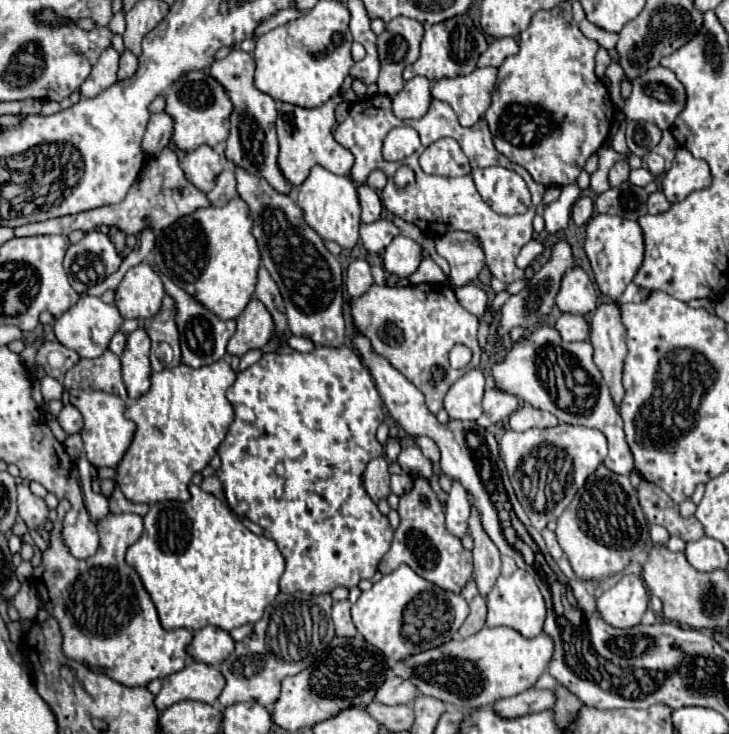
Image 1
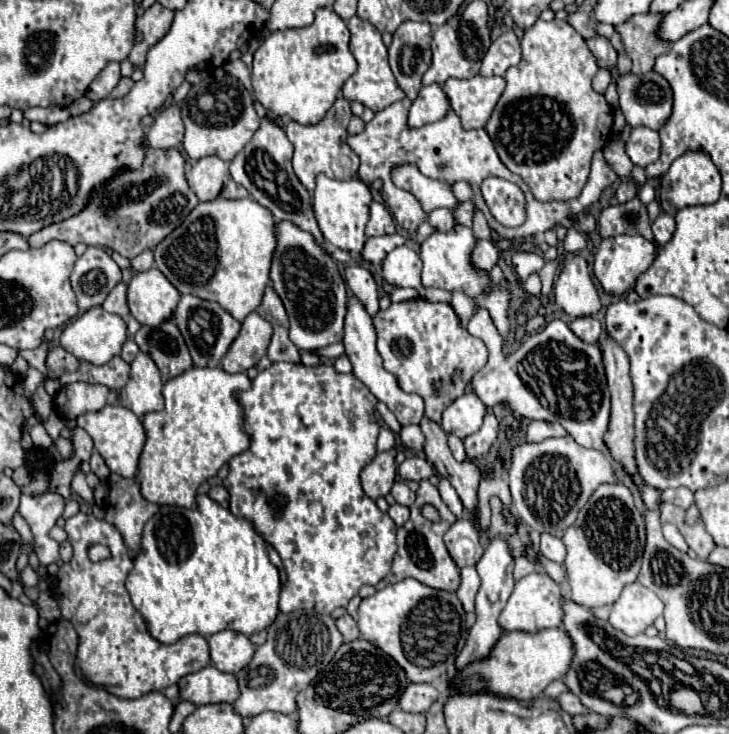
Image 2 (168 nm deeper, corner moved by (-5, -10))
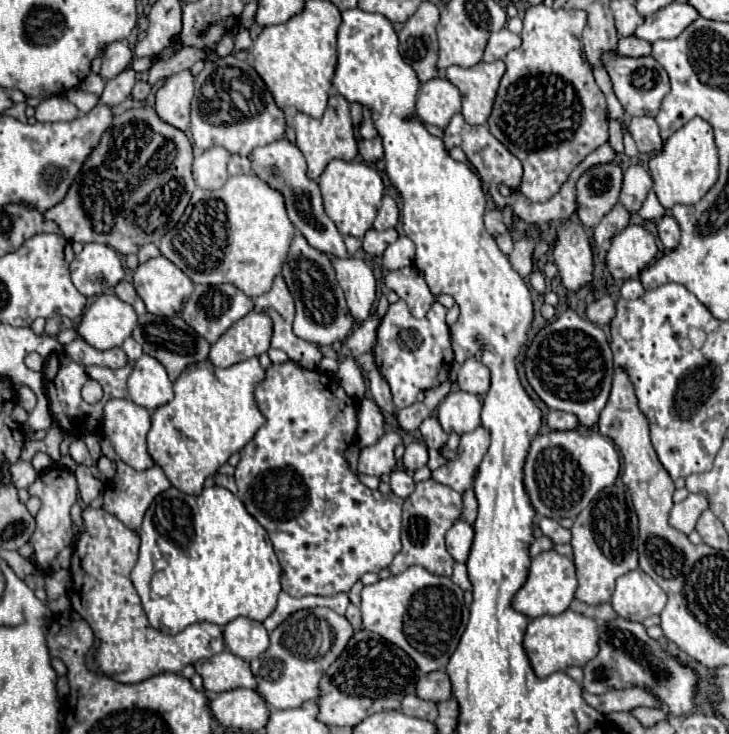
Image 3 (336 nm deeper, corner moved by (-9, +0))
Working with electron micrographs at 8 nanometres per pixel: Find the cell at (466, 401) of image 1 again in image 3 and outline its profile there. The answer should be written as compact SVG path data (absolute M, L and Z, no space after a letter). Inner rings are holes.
M454 390L438 404L436 418L446 434L466 434L478 428L478 410L482 404L476 394Z

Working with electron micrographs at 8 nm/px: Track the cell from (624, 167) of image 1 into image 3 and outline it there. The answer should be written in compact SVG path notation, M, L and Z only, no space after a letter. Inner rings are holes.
M640 164L630 166L624 172L624 186L622 186L622 194L620 194L620 204L630 214L636 214L650 190L652 190L650 174Z

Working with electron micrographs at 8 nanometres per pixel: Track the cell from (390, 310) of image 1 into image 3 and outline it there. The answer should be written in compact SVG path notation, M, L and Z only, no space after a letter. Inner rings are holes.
M398 300L396 304L390 304L386 316L378 326L378 342L374 346L374 358L380 374L390 384L394 406L396 408L412 406L416 402L418 392L426 392L448 380L454 362L454 352L450 346L446 308L440 302L436 302L428 310L428 314L422 320L418 320L410 314L406 302Z

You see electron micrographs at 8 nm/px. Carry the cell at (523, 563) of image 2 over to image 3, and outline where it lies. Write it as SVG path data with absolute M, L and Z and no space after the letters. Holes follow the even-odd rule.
M540 536L540 538L532 544L532 548L530 548L530 556L538 556L540 552L552 550L552 548L554 548L554 542L552 542L548 536Z

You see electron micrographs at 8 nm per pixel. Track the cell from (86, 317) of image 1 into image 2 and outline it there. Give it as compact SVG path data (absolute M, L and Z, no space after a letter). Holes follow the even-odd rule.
M102 306L90 308L84 314L78 314L60 334L60 344L64 350L74 354L78 360L102 366L110 362L114 356L120 354L122 344L126 342L128 332L126 332L126 322L118 314L106 312Z

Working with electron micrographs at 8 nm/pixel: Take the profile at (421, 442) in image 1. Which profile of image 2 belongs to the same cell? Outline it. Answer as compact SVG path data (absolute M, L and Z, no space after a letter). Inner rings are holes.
M404 426L402 432L400 432L400 438L402 438L402 444L410 450L416 450L416 452L424 450L426 436L422 434L420 426Z

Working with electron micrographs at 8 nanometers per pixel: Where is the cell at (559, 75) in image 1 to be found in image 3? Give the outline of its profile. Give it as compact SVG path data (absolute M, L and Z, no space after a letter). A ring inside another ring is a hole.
M536 4L536 6L530 6L526 10L526 16L524 16L524 28L522 28L522 46L512 50L510 54L506 54L504 62L506 62L506 72L500 80L500 88L498 88L498 96L496 96L496 102L494 102L494 110L490 114L490 132L522 162L524 166L524 174L522 174L522 182L518 184L516 192L524 194L528 200L532 202L542 202L542 200L550 200L562 186L562 182L566 182L570 170L582 162L582 158L586 158L586 154L590 154L590 150L596 150L598 146L606 144L608 142L608 116L606 116L606 100L604 100L604 94L602 90L596 86L594 82L594 76L592 76L592 70L590 66L586 66L586 60L584 60L584 54L582 54L582 30L586 26L586 12L584 10L566 10L566 8L550 8L546 4Z

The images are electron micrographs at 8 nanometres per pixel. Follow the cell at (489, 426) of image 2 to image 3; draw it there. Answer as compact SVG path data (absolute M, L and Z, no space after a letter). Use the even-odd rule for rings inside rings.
M478 426L474 432L462 434L456 454L456 460L448 460L444 466L432 470L432 480L450 486L458 494L464 494L468 488L472 488L474 470L486 454L486 430Z

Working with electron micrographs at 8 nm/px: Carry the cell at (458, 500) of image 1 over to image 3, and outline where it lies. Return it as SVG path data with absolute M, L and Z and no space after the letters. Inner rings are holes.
M458 520L448 532L446 532L446 550L456 562L466 562L466 554L470 554L470 524L464 520Z

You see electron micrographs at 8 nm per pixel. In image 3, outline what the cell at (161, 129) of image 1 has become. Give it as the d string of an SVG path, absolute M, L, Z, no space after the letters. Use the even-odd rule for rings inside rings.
M190 70L172 74L156 92L156 112L164 122L186 130L190 124L190 102L194 96L194 76Z

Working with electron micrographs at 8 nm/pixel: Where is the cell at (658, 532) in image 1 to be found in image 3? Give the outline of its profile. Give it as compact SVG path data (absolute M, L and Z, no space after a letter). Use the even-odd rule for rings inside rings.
M688 494L686 500L680 504L674 504L674 510L670 512L670 524L684 534L690 534L700 518L700 514L708 508L706 494Z

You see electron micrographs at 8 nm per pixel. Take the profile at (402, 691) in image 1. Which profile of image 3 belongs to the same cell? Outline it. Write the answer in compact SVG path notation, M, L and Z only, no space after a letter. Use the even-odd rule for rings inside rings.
M430 672L424 674L418 680L416 686L416 694L424 700L432 700L432 702L442 702L442 700L450 700L452 698L452 682L448 678L446 672Z

